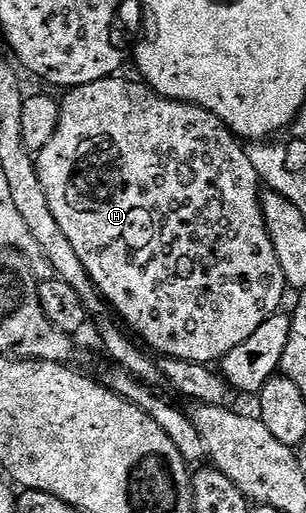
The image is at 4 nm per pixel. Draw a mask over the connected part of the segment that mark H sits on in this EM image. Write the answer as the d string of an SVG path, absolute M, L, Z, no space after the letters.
M122 78L92 81L88 85L69 88L63 94L66 96L61 96L60 125L56 125L52 141L48 141L48 145L44 145L44 149L36 155L40 185L44 185L52 217L56 217L60 230L68 237L72 249L76 249L88 277L92 277L92 281L98 286L98 292L112 308L113 314L151 352L159 351L159 356L169 359L214 365L228 353L232 353L236 345L248 341L248 337L252 337L252 333L256 333L256 329L260 329L260 325L264 325L268 317L279 314L281 307L278 306L288 294L284 269L280 269L280 261L276 258L276 249L272 249L272 237L268 237L264 221L260 180L256 169L252 169L250 152L243 140L230 131L228 125L224 125L224 121L216 117L216 113L208 113L208 109L200 109L195 103L165 99L141 81L133 83L130 79Z

